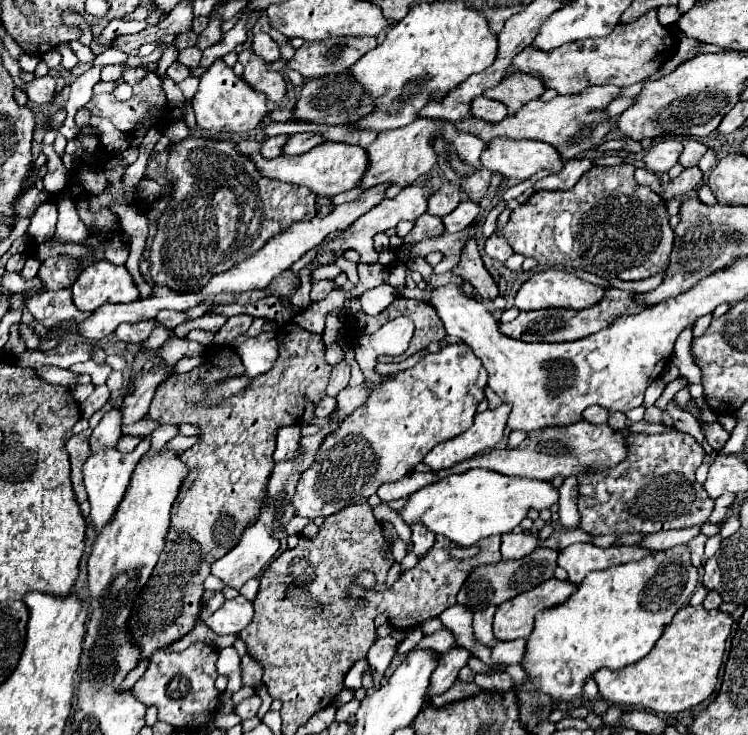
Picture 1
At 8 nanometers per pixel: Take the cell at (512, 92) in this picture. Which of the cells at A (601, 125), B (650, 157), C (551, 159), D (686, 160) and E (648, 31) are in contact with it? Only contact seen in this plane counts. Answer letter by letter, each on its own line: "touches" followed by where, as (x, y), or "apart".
A: touches (522, 105)
B: apart
C: apart
D: apart
E: touches (527, 74)

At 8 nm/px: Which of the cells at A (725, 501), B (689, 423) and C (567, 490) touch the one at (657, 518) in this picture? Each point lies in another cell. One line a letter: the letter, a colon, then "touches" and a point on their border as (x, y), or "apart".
A: touches (712, 510)
B: touches (689, 434)
C: touches (577, 501)

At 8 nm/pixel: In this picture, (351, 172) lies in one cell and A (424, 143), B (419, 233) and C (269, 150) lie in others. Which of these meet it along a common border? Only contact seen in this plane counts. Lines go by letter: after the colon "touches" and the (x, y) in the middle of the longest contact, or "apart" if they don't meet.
A: touches (367, 166)
B: apart
C: touches (268, 158)

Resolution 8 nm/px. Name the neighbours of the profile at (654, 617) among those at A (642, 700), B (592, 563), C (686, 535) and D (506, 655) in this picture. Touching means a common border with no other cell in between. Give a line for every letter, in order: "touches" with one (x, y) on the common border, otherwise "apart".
A: touches (649, 652)
B: touches (614, 565)
C: touches (671, 546)
D: touches (525, 651)

